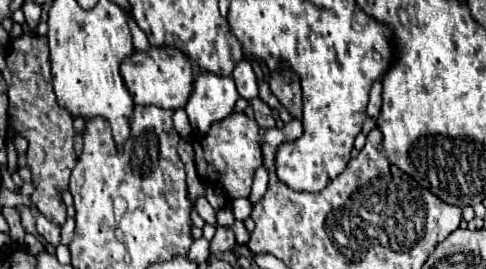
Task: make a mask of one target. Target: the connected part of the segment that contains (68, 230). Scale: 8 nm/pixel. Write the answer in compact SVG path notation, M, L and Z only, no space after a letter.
M68 217L66 223L61 227L61 244L69 245L75 231L75 219Z

